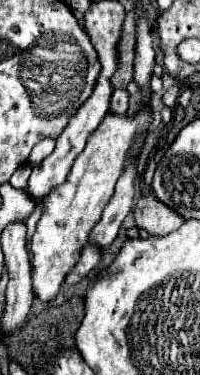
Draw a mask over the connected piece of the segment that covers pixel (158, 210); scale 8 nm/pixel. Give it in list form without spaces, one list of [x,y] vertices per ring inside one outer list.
[[[142,196],[134,208],[136,226],[148,230],[150,236],[166,236],[184,224],[184,218],[166,204],[160,204],[154,196]]]

